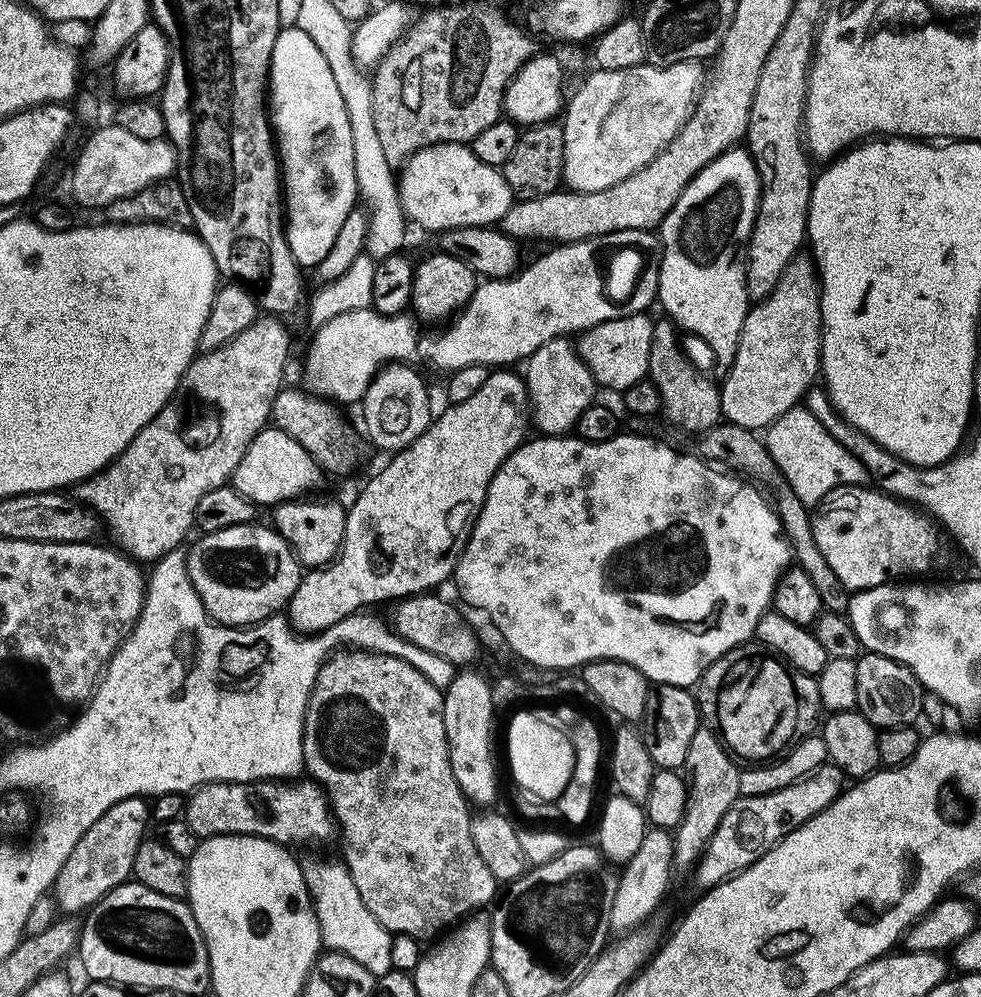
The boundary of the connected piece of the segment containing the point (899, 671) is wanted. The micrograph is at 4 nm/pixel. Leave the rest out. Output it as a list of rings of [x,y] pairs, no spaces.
[[[865,651],[856,660],[858,670],[858,702],[855,711],[863,714],[877,730],[915,725],[924,711],[926,689],[904,664],[877,652]]]

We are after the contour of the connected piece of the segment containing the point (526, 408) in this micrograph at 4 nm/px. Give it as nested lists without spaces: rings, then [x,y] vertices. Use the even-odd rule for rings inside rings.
[[[492,370],[489,371],[486,383],[482,386],[482,390],[478,390],[478,394],[466,398],[466,402],[458,402],[457,404],[448,404],[445,412],[435,417],[432,425],[426,429],[418,438],[414,438],[414,442],[410,442],[410,446],[400,449],[391,457],[392,460],[360,493],[356,496],[352,508],[347,509],[348,517],[346,518],[346,534],[344,541],[340,547],[340,552],[336,555],[336,559],[331,564],[325,564],[322,568],[313,568],[305,571],[301,575],[298,582],[298,590],[294,590],[294,594],[290,598],[286,609],[286,619],[292,625],[294,631],[301,634],[315,634],[317,632],[325,632],[330,626],[337,624],[342,618],[352,615],[353,612],[361,611],[366,604],[384,604],[387,600],[391,602],[399,602],[407,597],[417,594],[427,593],[429,590],[436,590],[444,579],[451,577],[456,571],[456,557],[462,554],[462,550],[466,546],[468,536],[472,533],[474,522],[478,518],[478,514],[484,505],[486,498],[486,490],[490,486],[490,482],[494,478],[496,471],[502,466],[502,462],[506,462],[506,458],[515,448],[520,447],[524,443],[530,432],[530,405],[528,403],[528,385],[524,383],[523,375],[516,370]]]

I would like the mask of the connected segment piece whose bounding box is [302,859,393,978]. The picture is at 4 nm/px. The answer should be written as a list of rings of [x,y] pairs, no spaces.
[[[304,860],[304,881],[312,899],[312,908],[318,918],[320,939],[323,947],[330,952],[341,952],[346,958],[354,958],[374,978],[379,978],[393,971],[390,962],[390,942],[393,933],[387,932],[366,910],[366,902],[362,902],[362,894],[358,894],[358,886],[354,886],[354,878],[350,878],[348,868],[343,862],[336,864],[332,860]]]

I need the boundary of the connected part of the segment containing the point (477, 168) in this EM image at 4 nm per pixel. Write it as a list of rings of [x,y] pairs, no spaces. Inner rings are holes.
[[[460,143],[432,144],[416,152],[403,165],[398,178],[400,201],[409,221],[433,233],[448,231],[452,228],[489,227],[497,225],[505,216],[514,197],[506,183],[503,171],[478,160],[469,145]]]

